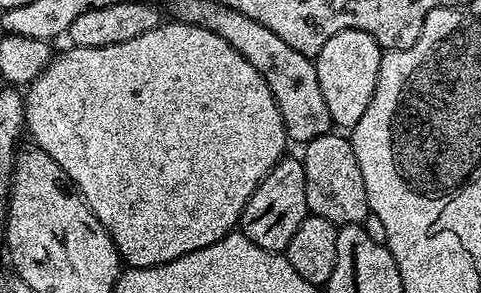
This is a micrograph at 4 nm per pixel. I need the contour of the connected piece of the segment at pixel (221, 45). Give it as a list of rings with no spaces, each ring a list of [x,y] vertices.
[[[169,21],[144,32],[144,36],[136,36],[136,40],[124,40],[124,44],[108,44],[104,48],[71,45],[70,50],[61,51],[62,62],[51,57],[49,64],[39,72],[38,79],[30,83],[25,91],[26,130],[34,137],[33,145],[48,152],[48,156],[60,164],[90,211],[97,216],[100,224],[104,224],[114,247],[118,249],[119,259],[130,268],[168,264],[188,252],[208,248],[208,244],[216,244],[216,240],[231,233],[239,225],[252,192],[256,192],[264,176],[268,176],[270,169],[287,153],[288,147],[280,108],[276,108],[276,100],[264,76],[260,76],[260,72],[256,72],[256,68],[252,68],[252,64],[248,64],[248,60],[244,60],[232,44],[228,44],[228,40],[216,36],[216,32],[208,32],[208,28],[194,26],[191,22]]]

